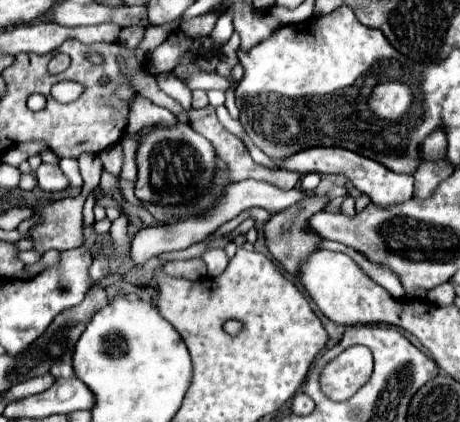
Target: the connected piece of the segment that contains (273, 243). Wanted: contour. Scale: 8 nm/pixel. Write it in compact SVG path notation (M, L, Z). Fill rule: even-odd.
M325 197L305 199L305 201L289 207L289 209L285 209L285 211L275 213L275 215L267 221L267 225L263 227L265 245L267 245L269 253L273 255L275 261L279 261L279 263L287 269L287 273L293 273L293 275L299 273L301 265L303 265L313 253L317 253L317 249L321 247L323 239L321 239L319 235L315 235L315 233L309 233L307 223L309 223L309 217L315 215L315 205L325 205L325 203L327 203Z

